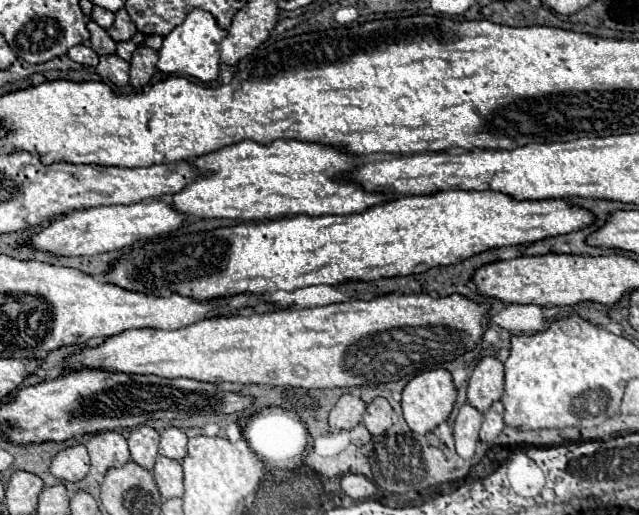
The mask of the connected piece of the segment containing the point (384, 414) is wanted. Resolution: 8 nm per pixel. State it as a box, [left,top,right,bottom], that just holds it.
[364,397,392,435]

